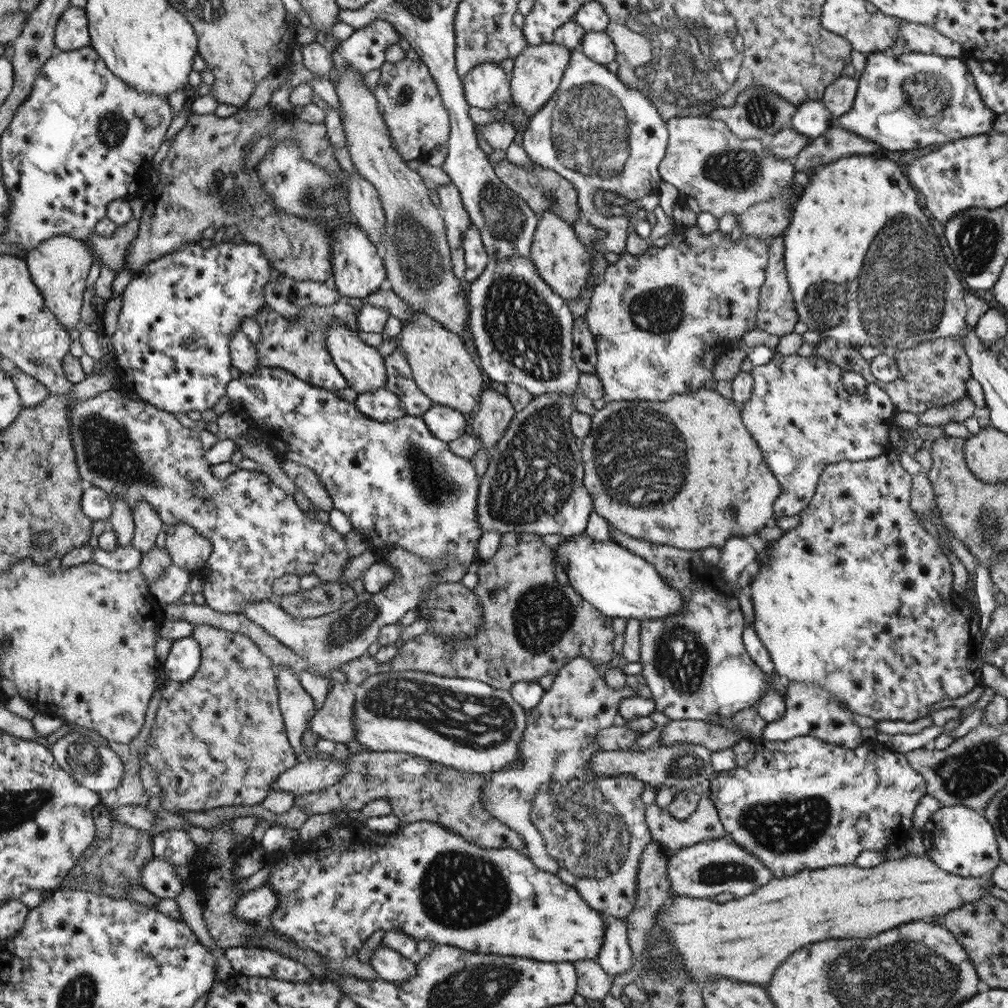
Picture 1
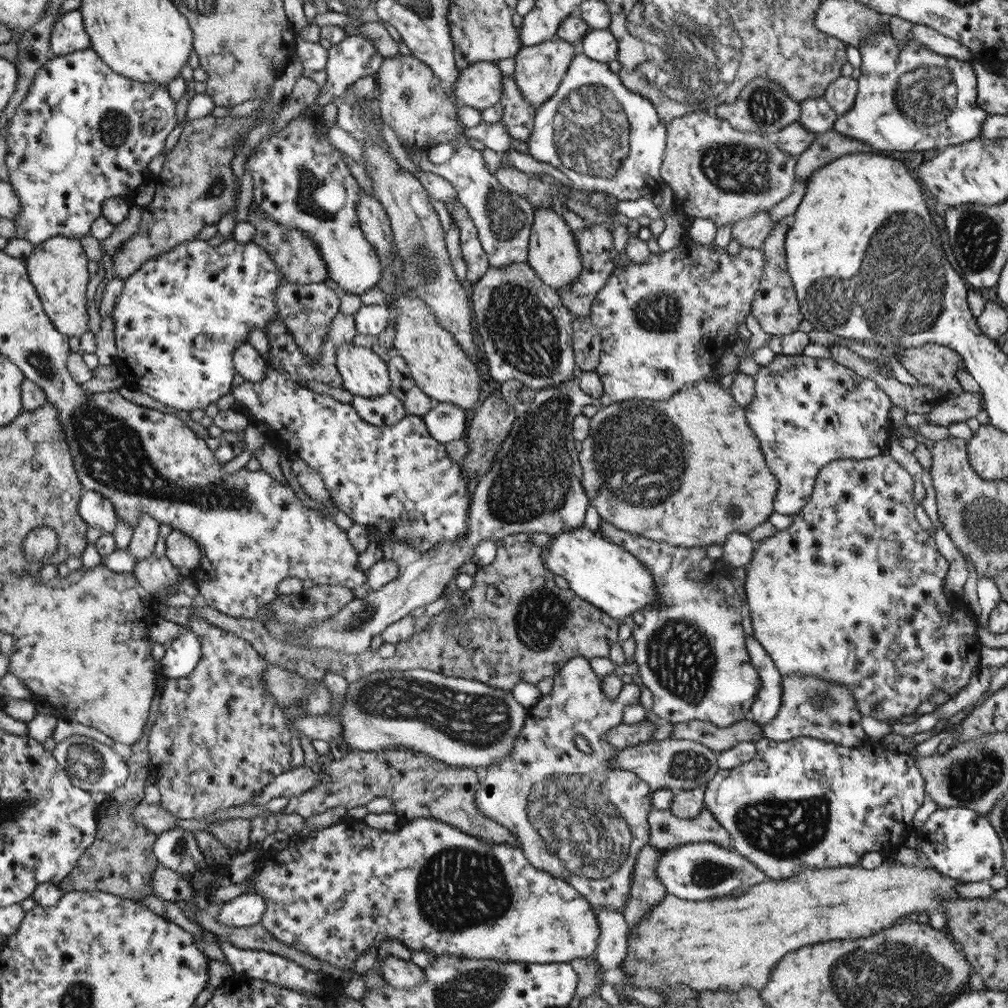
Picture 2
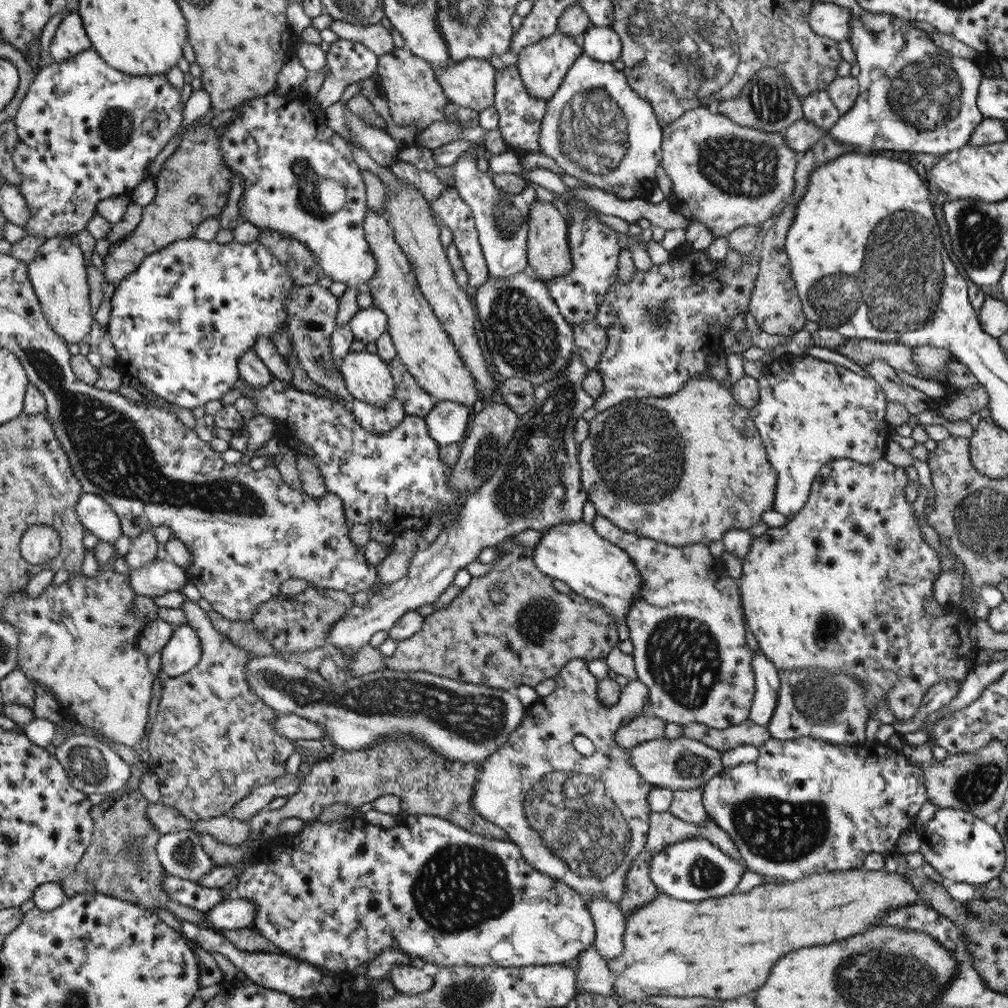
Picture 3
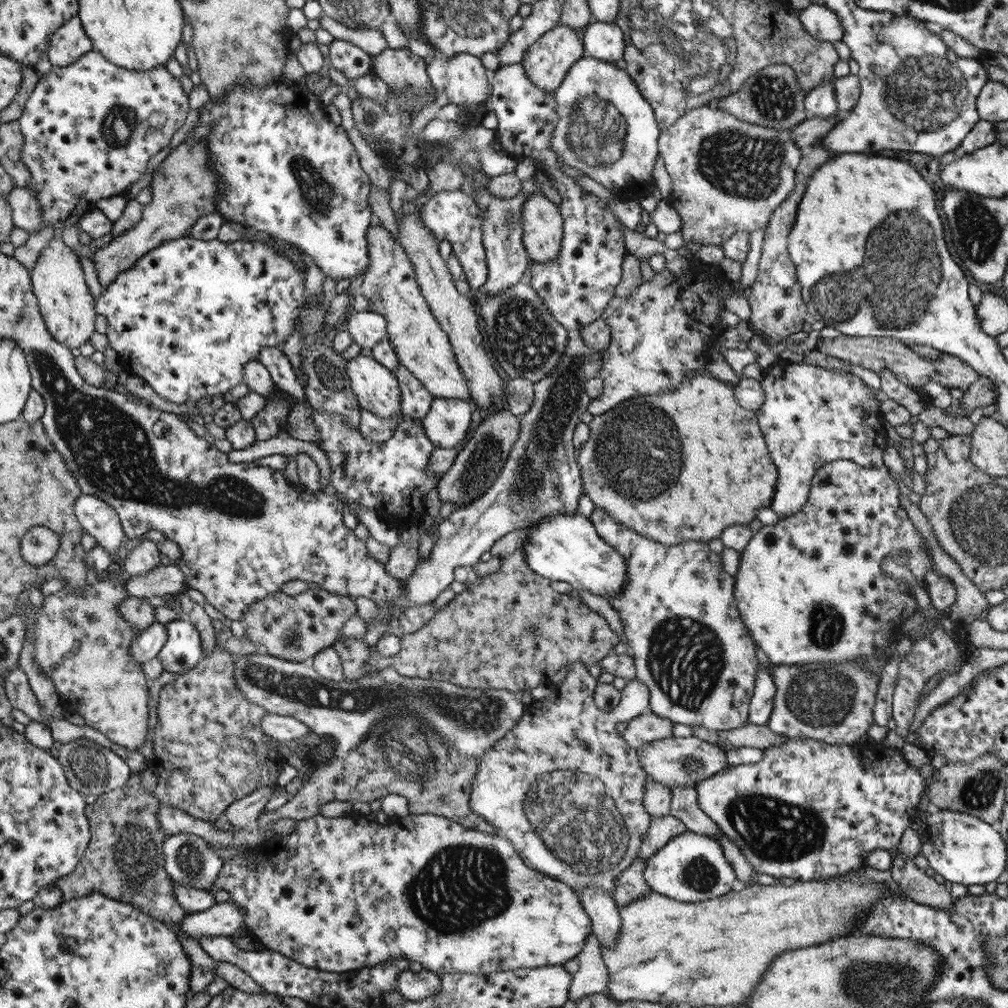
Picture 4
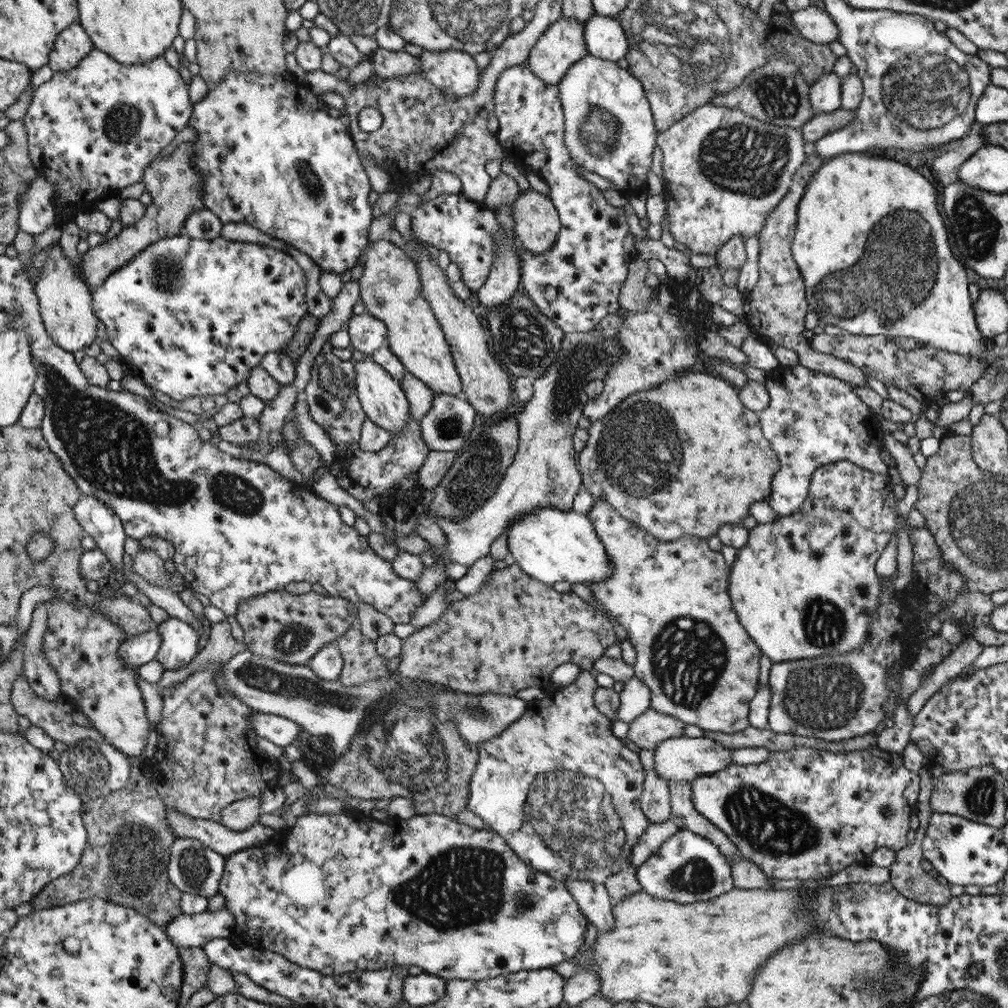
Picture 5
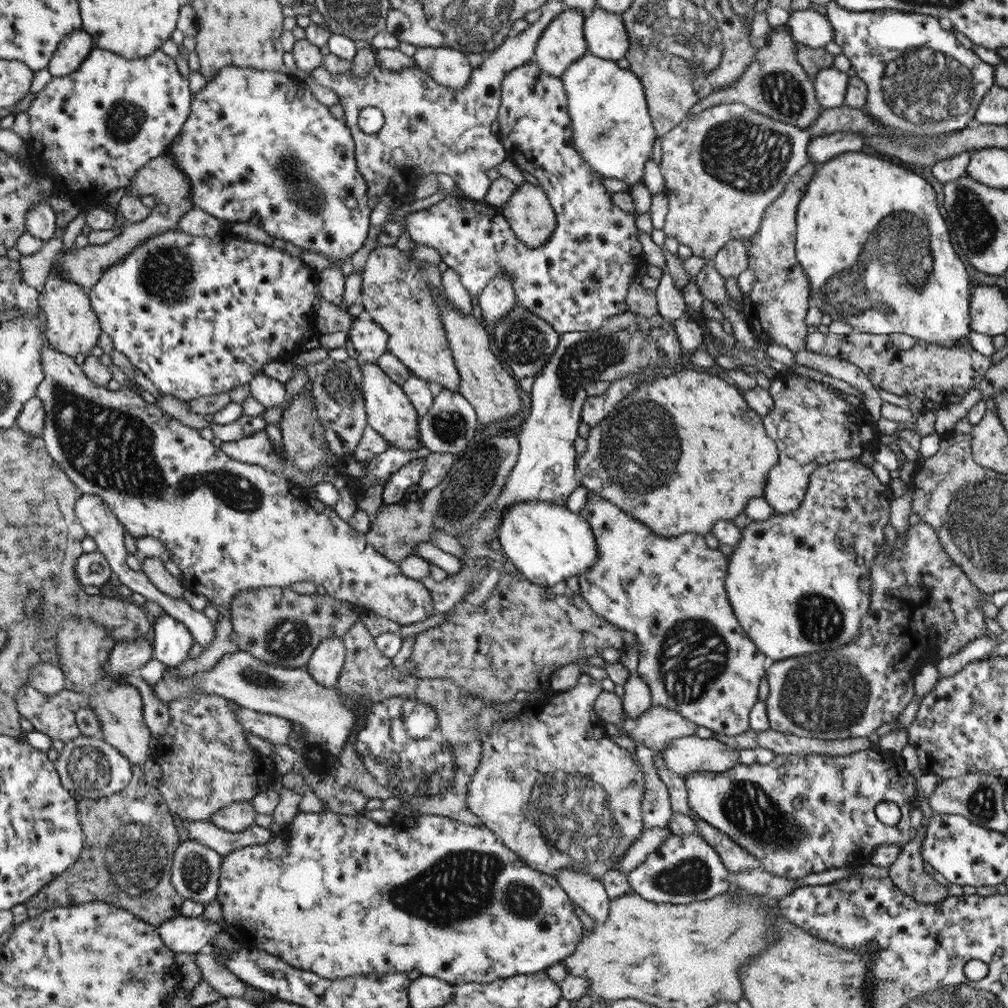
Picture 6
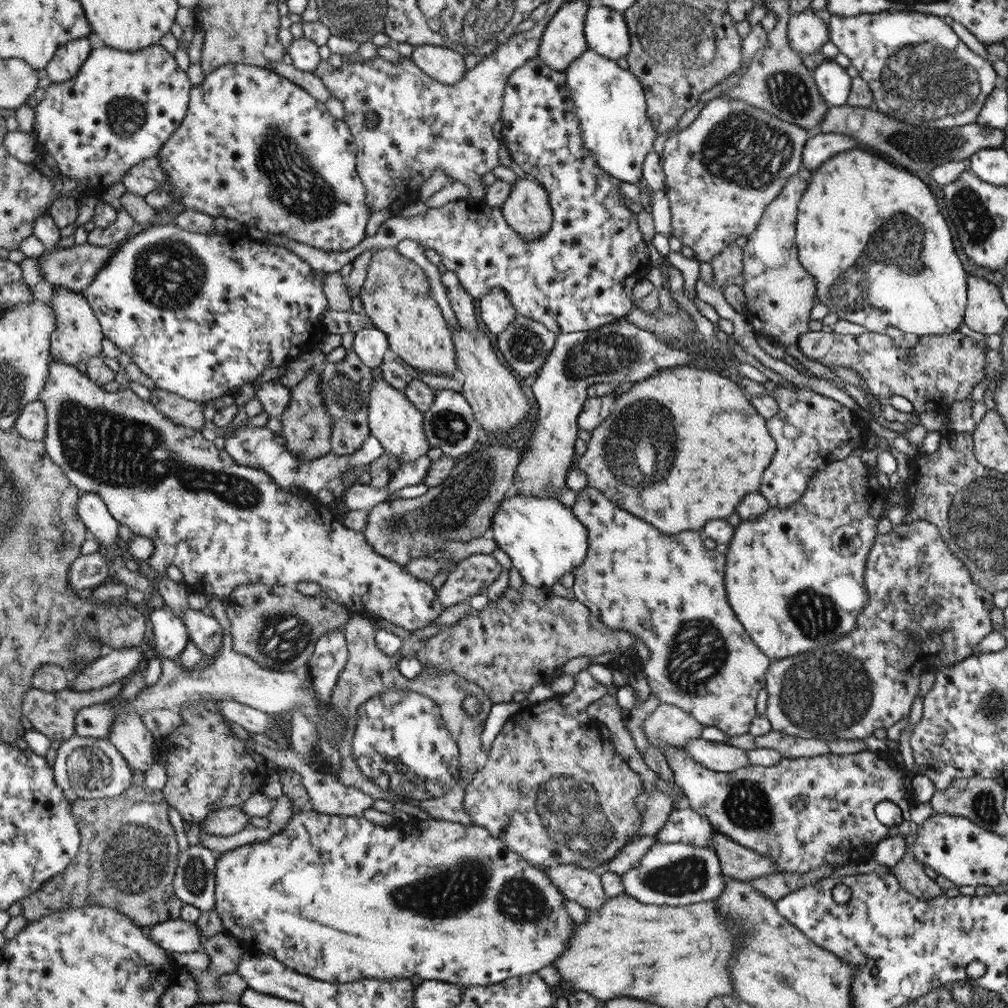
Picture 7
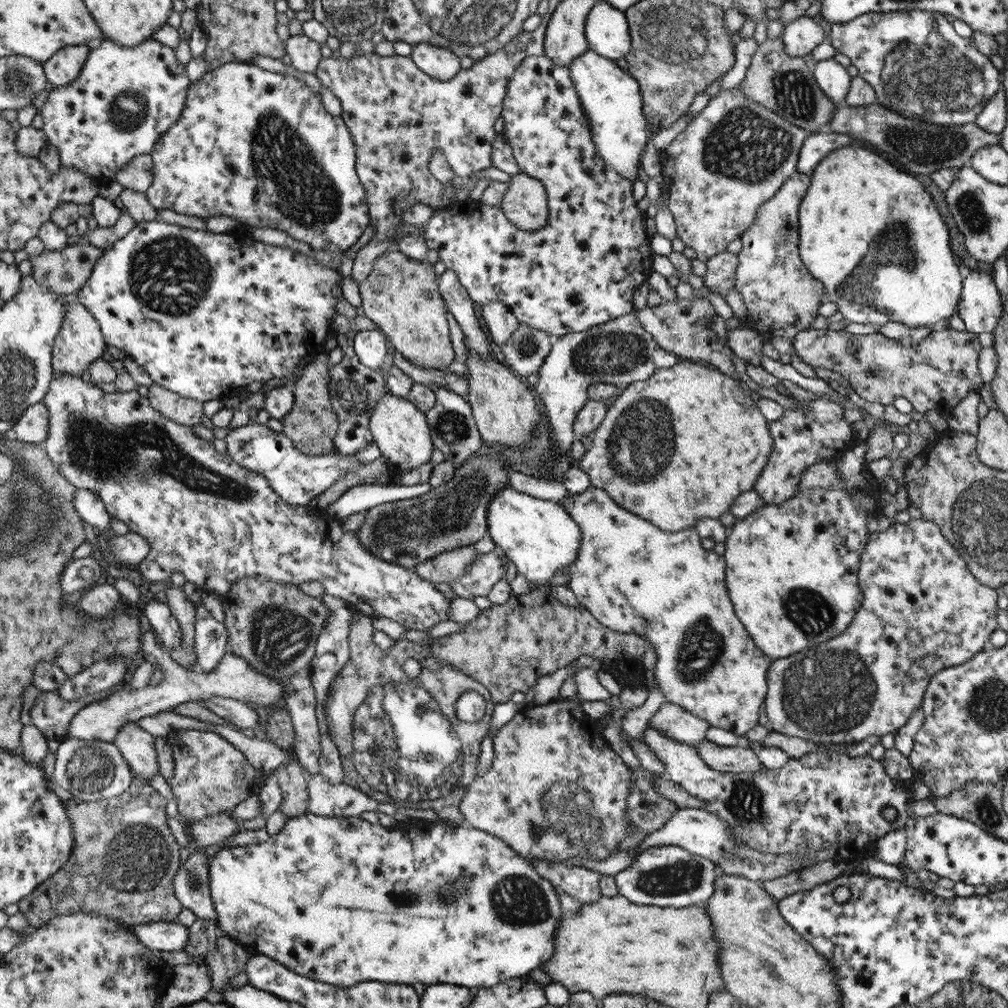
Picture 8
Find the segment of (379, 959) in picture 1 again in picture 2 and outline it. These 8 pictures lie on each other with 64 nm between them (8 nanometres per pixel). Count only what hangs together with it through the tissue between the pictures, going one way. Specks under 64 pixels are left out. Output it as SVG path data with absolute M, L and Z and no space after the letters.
M386 957L377 961L380 974L388 985L397 988L414 988L423 983L423 968L416 966L411 961L402 960L398 957Z

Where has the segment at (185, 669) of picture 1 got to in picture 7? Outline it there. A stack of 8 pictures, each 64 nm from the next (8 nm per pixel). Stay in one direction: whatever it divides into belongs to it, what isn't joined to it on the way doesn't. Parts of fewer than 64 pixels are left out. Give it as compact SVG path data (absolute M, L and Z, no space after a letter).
M169 607L152 609L150 612L152 632L156 641L156 656L176 660L190 637L186 626Z

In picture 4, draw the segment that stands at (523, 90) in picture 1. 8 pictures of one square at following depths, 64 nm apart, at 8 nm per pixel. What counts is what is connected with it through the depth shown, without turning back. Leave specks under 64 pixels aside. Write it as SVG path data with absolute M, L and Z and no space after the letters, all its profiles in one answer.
M559 22L551 31L546 31L534 44L527 47L520 64L536 87L550 92L560 86L568 69L582 57L584 57L584 45L579 32Z

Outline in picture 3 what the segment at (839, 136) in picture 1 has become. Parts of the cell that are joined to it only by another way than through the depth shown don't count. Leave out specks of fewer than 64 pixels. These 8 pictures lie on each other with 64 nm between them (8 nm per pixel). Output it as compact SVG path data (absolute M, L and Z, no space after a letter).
M829 132L824 137L818 139L816 144L811 146L809 151L799 155L795 168L795 187L791 198L782 206L781 213L776 217L776 222L766 231L762 245L759 247L759 271L756 277L751 297L749 300L749 313L754 316L758 326L771 335L790 337L796 335L804 328L806 316L804 314L799 294L797 293L796 283L791 273L791 266L787 252L785 251L785 238L790 226L792 226L796 207L804 193L807 191L807 183L810 173L819 166L834 160L836 157L846 153L860 152L860 148L840 144L831 139Z

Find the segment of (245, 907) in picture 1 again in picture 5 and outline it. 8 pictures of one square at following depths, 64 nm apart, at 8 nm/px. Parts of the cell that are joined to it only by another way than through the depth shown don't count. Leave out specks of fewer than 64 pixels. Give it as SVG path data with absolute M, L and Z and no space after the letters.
M227 908L214 912L206 910L198 914L184 914L164 924L164 929L178 946L203 949L206 943L216 938L235 938L235 920Z

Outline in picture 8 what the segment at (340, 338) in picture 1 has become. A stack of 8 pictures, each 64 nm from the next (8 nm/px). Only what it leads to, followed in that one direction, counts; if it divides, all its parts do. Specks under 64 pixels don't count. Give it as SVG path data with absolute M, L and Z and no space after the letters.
M389 390L384 392L384 397L378 399L378 405L370 417L369 427L381 455L386 458L394 473L406 473L430 462L435 446L425 414L418 411L407 399L396 397Z

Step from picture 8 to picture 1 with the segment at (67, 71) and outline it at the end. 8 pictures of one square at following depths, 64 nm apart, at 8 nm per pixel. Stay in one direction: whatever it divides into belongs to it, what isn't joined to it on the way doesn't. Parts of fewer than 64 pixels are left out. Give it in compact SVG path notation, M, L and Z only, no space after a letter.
M68 6L55 26L55 48L68 52L90 47L91 42L88 13L84 8Z

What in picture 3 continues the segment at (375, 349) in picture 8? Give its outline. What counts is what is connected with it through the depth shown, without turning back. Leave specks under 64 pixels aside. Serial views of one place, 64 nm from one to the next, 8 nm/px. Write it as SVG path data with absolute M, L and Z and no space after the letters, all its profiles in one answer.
M379 308L360 309L349 320L354 338L365 344L377 343L378 338L387 332L387 316Z

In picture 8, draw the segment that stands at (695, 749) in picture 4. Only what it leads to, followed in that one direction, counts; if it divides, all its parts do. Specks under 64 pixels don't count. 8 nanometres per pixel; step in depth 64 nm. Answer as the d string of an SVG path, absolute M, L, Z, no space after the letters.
M706 739L694 745L700 758L718 772L758 772L763 768L755 750L744 745L719 746Z

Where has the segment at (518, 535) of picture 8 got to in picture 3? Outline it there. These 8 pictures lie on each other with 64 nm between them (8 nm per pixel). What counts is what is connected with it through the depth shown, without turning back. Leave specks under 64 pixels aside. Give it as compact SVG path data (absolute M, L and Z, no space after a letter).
M584 520L560 523L545 530L533 549L534 564L542 574L566 582L574 593L590 602L603 604L616 620L617 616L624 620L639 595L641 574L633 560L624 550L598 536L594 527Z

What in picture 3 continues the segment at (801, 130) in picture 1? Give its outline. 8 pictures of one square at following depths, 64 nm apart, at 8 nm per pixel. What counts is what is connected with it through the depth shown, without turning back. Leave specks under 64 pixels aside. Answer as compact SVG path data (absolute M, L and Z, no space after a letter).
M827 90L814 91L802 99L804 119L816 123L822 130L828 132L841 116Z

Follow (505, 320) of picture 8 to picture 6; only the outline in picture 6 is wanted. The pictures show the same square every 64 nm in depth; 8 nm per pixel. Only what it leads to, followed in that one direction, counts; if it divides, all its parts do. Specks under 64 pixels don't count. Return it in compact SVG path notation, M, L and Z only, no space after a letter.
M501 272L478 296L478 304L484 320L495 326L517 304L511 278Z

